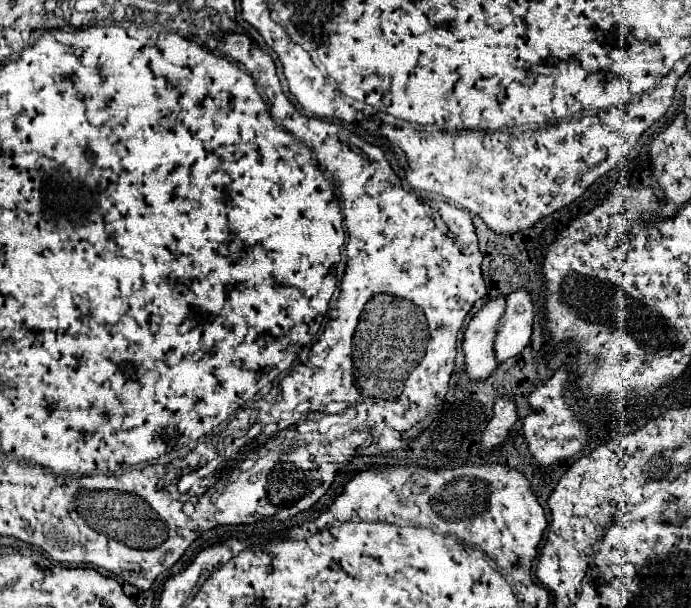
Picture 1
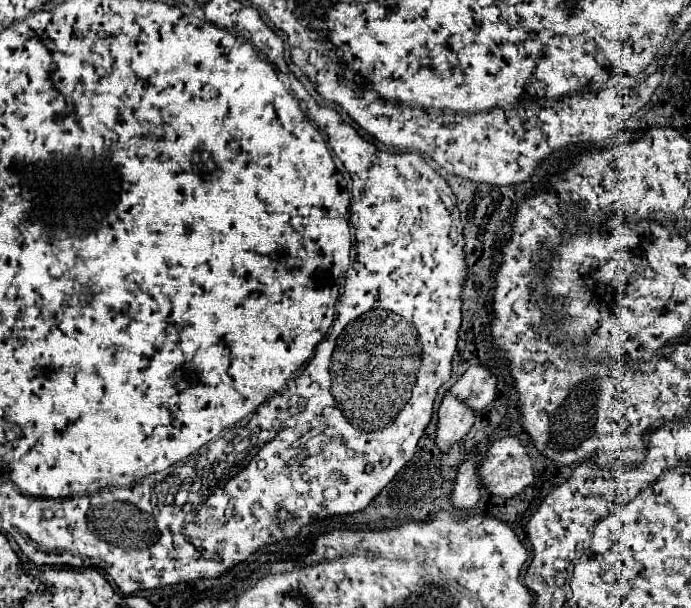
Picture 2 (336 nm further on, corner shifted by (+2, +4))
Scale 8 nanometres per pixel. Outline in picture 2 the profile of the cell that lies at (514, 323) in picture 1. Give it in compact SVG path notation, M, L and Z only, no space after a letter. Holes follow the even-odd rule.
M482 364L470 366L456 384L450 386L450 394L462 400L472 412L480 412L494 400L496 376Z

